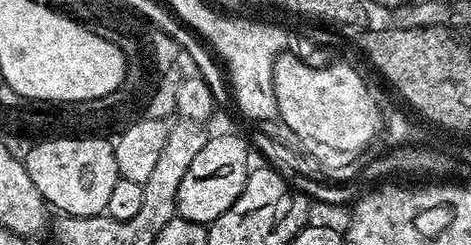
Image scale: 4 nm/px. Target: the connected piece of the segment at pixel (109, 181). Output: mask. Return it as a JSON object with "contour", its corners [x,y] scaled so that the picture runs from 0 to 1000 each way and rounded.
{"contour":[[[168,555],[151,563],[104,559],[104,580],[85,580],[62,608],[49,665],[59,694],[64,735],[72,735],[72,767],[102,829],[113,861],[155,890],[189,890],[202,873],[219,878],[234,833],[234,784],[242,784],[242,751],[255,727],[251,669],[242,653],[242,592],[227,563],[183,571]]]}

